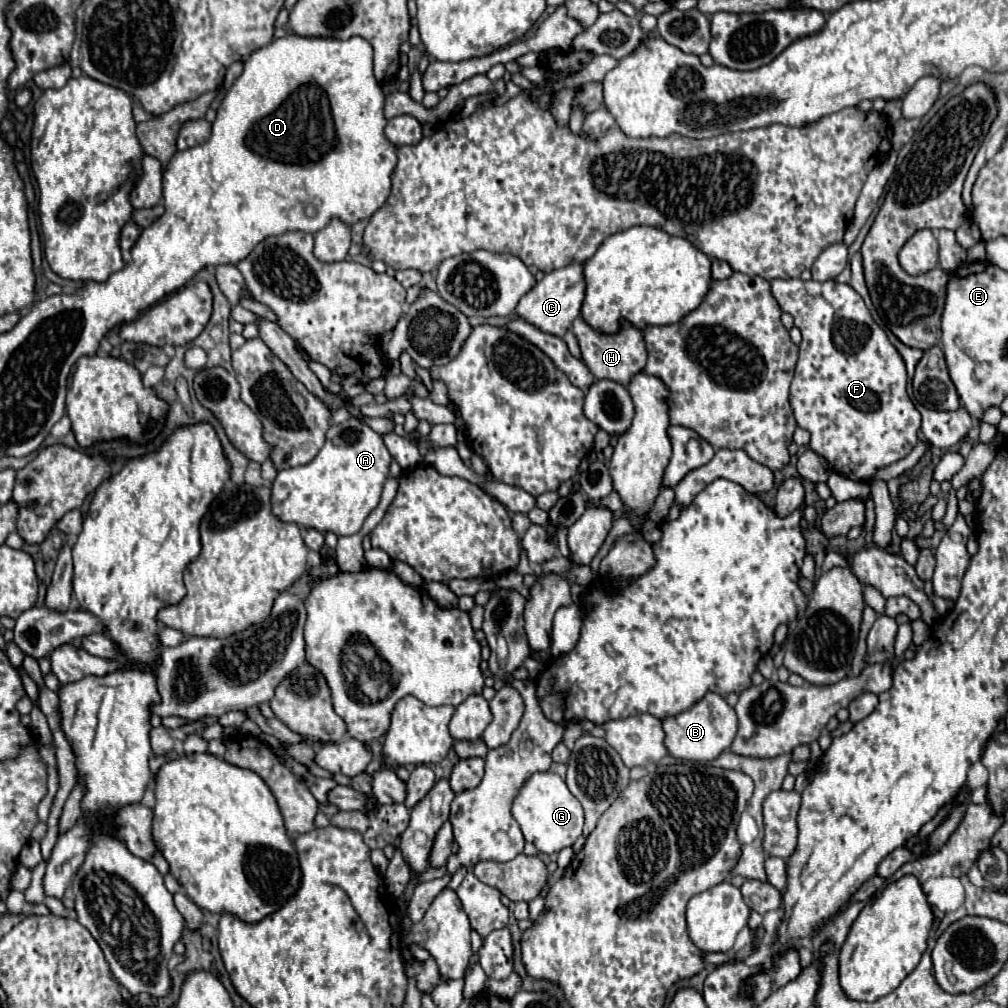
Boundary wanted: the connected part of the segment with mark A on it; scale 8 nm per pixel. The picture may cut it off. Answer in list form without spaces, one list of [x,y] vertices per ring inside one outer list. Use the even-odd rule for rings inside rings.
[[[350,417],[340,425],[332,425],[326,433],[324,447],[308,465],[284,469],[274,479],[274,485],[272,485],[274,515],[278,515],[282,521],[298,523],[302,527],[314,527],[322,533],[332,531],[338,537],[354,535],[360,531],[370,511],[376,509],[382,495],[384,481],[388,479],[388,473],[390,473],[390,463],[392,463],[392,455],[388,453],[382,437],[376,431],[372,431],[366,423]]]

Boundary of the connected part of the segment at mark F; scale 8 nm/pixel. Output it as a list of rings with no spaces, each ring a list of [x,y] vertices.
[[[774,279],[772,293],[782,311],[794,317],[794,325],[802,331],[800,357],[790,387],[790,405],[798,427],[810,433],[810,449],[824,457],[832,471],[856,481],[868,483],[872,475],[900,459],[904,459],[918,443],[920,413],[906,393],[906,367],[890,343],[884,329],[876,325],[862,297],[850,287],[836,281],[798,281]]]

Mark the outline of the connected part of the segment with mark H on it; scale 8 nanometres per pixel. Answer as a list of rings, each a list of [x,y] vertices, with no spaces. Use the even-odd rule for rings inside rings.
[[[580,315],[574,319],[572,323],[572,333],[576,335],[580,349],[582,349],[582,359],[586,363],[586,367],[592,371],[592,375],[596,379],[612,379],[616,383],[628,385],[630,379],[640,373],[646,365],[646,345],[644,345],[644,337],[642,331],[636,329],[634,325],[630,325],[626,319],[620,319],[620,331],[604,335],[596,329],[592,329]]]

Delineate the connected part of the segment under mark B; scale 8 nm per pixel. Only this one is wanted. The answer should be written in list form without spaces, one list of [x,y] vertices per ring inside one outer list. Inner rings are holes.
[[[706,693],[694,707],[666,717],[662,725],[666,731],[666,747],[670,755],[686,761],[712,761],[732,745],[738,721],[734,709],[718,693]]]

